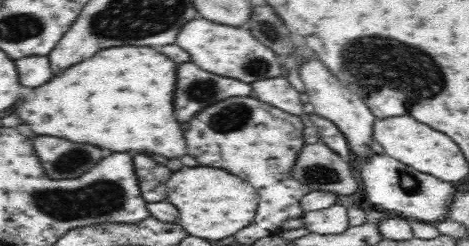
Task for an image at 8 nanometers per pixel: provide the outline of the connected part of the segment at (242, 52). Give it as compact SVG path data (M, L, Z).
M197 18L187 22L181 28L181 32L177 34L177 44L191 54L197 66L219 76L237 78L249 84L263 78L281 77L281 64L277 60L277 53L263 46L255 36L251 36L249 30L243 30L243 28L221 26L205 18Z

